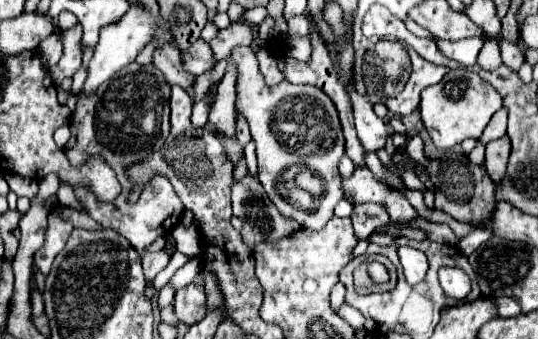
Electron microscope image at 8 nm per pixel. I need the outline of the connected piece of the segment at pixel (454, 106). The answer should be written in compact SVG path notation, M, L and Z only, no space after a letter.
M452 69L440 83L426 87L420 97L422 123L438 149L450 149L468 137L478 139L492 115L502 107L500 93L488 81L482 81L478 73L468 69Z

